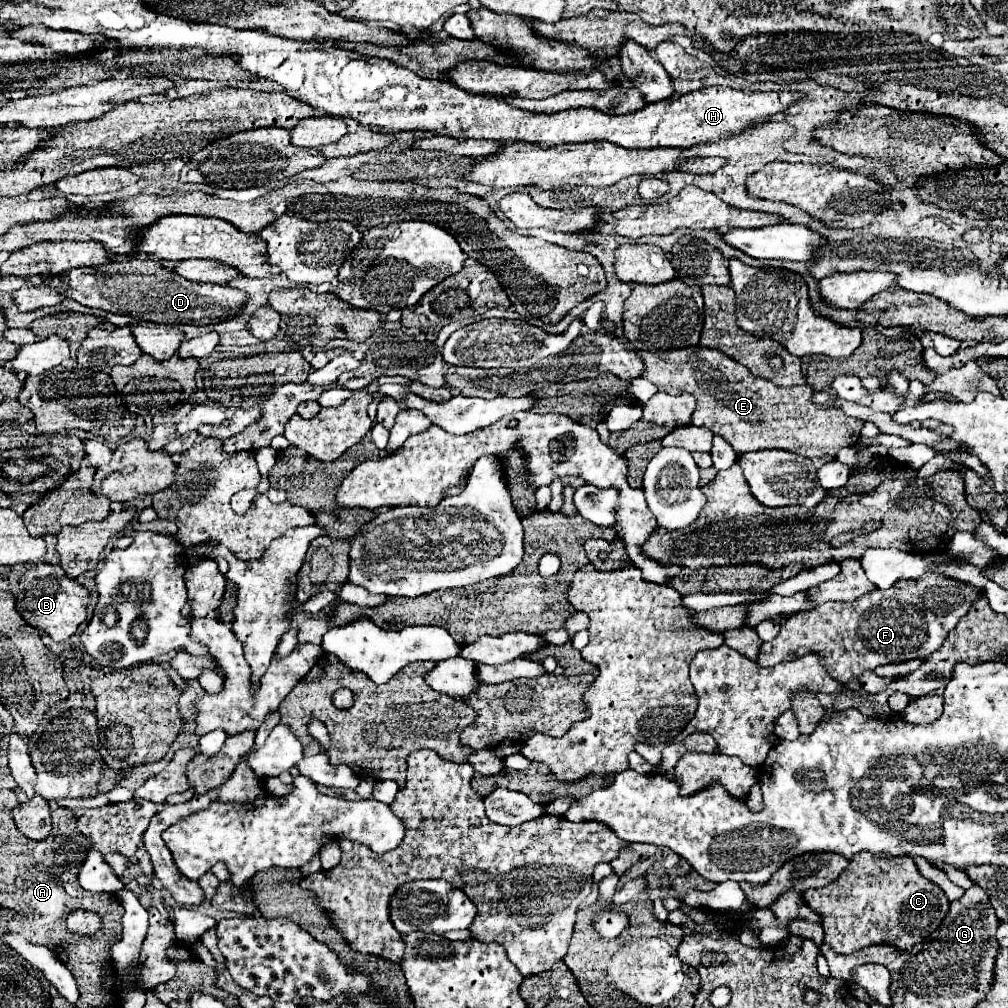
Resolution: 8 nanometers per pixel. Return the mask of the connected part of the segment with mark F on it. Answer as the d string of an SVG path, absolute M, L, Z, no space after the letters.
M936 572L924 574L920 580L898 580L888 590L874 590L856 598L854 602L826 602L810 612L800 612L798 616L790 616L782 622L780 634L772 642L764 642L758 664L760 666L776 666L780 662L796 660L806 654L818 654L826 672L844 684L848 690L860 688L860 676L864 670L874 670L882 664L898 664L906 660L924 660L934 650L938 650L948 632L958 624L958 620L970 610L972 602L980 596L978 590L970 590L968 584L946 578Z

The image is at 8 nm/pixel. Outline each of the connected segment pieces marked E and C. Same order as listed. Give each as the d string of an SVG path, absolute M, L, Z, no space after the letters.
M680 348L670 352L638 352L646 370L642 378L654 382L666 394L694 394L696 409L691 424L708 428L714 436L726 438L736 454L780 448L810 458L816 468L832 462L840 448L856 446L862 420L844 416L836 408L812 404L814 390L804 386L780 388L770 380L754 376L746 366L712 348Z
M856 854L836 882L824 888L806 890L804 900L822 916L822 928L826 932L824 940L838 954L852 954L872 944L892 944L900 950L910 950L910 946L922 942L940 926L950 906L950 900L946 898L942 888L920 876L910 858L874 858L874 854Z

